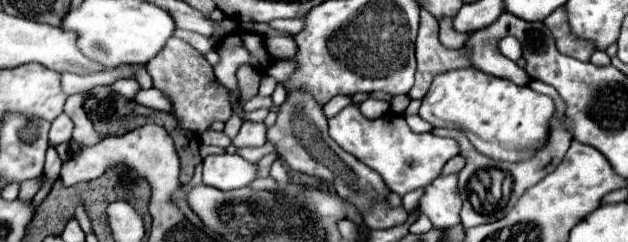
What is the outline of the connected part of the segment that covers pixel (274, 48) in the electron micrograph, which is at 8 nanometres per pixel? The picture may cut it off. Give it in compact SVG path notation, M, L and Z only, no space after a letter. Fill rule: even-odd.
M287 36L269 37L264 40L266 49L275 57L290 59L297 52L293 40Z

